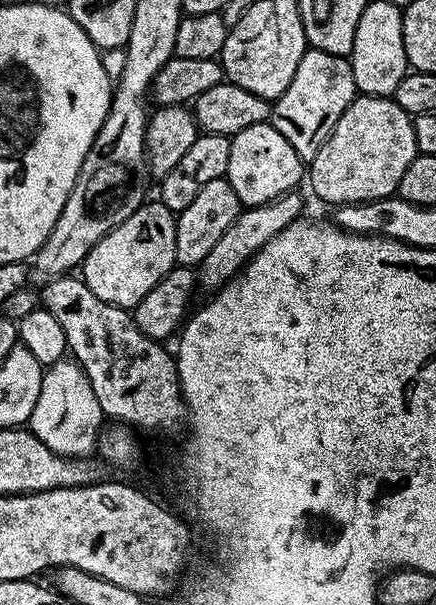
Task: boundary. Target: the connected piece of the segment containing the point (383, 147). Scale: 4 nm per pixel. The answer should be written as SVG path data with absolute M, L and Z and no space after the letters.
M356 96L350 107L342 111L342 119L338 119L334 131L330 131L326 143L322 143L318 155L307 166L306 181L332 207L393 196L400 188L400 180L406 167L410 167L410 163L418 155L412 119L413 114L406 112L392 97Z

